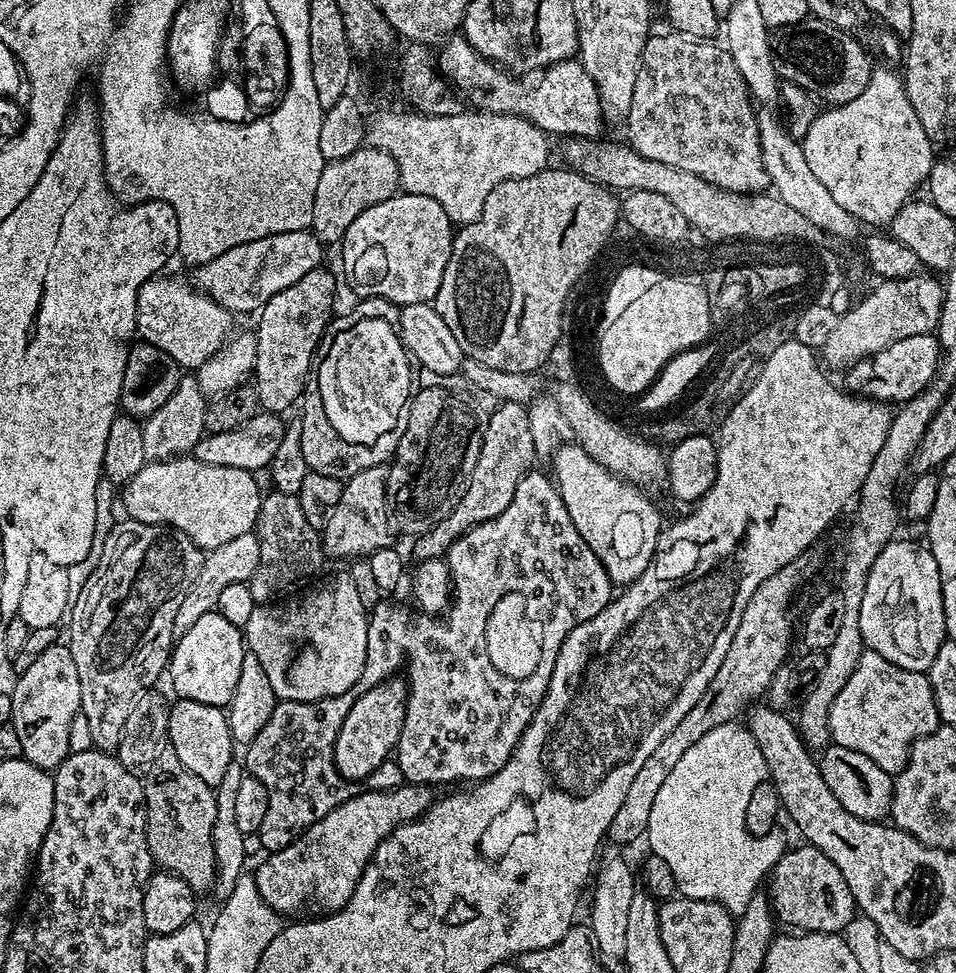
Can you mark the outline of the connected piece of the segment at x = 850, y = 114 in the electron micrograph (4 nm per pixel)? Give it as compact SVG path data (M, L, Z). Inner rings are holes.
M873 67L866 90L854 102L824 111L814 118L802 141L814 178L861 225L891 225L900 208L917 195L916 187L928 180L934 161L933 142L910 106L901 73Z

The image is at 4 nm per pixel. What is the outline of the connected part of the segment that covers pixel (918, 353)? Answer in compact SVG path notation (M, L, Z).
M914 334L914 338L902 338L890 346L886 346L873 356L867 356L865 360L859 360L857 364L847 369L847 391L859 394L869 400L877 402L891 402L899 406L905 400L912 400L923 388L927 388L936 376L936 369L940 367L940 342L932 334Z

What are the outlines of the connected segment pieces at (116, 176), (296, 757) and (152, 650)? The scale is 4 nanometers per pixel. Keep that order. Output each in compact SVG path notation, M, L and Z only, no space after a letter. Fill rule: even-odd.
M288 24L288 38L285 40L288 43L290 66L288 88L285 90L284 96L272 111L243 123L231 124L211 118L195 120L190 113L179 112L174 105L168 104L164 76L156 80L156 76L152 76L152 72L148 72L148 76L140 76L140 72L136 72L136 76L128 76L128 80L120 80L120 76L116 76L116 72L112 72L112 68L104 68L104 95L98 98L99 107L102 109L98 121L100 145L104 151L104 174L108 177L108 189L125 206L145 204L148 200L161 200L174 206L174 210L178 214L180 242L178 256L179 259L184 259L189 266L210 262L214 258L218 258L218 254L226 254L226 250L234 250L234 246L242 246L242 242L254 242L258 238L266 238L268 235L286 234L288 231L305 231L312 227L314 190L318 190L318 178L322 178L322 170L326 163L322 158L322 150L318 150L318 137L322 131L324 107L322 102L318 102L318 90L314 87L314 74L310 74L310 38L304 40L304 32L300 32L300 28L296 28L296 32L292 32L292 28L296 28L296 24Z
M381 602L371 609L368 617L368 633L366 634L366 663L358 682L354 682L350 689L342 694L331 696L320 700L282 700L279 701L270 714L270 722L262 726L258 738L254 738L247 744L245 756L242 756L242 763L247 775L258 778L262 786L266 786L266 798L270 803L266 806L266 819L262 821L258 833L258 841L264 847L265 853L277 852L290 842L294 842L314 822L326 818L330 810L334 810L340 803L348 799L350 795L349 781L336 773L334 762L334 742L338 738L338 730L342 730L342 722L346 722L346 716L350 709L357 702L366 690L378 685L383 680L395 677L396 672L403 666L404 660L408 663L408 701L406 702L406 718L402 722L402 734L396 743L394 762L383 764L377 770L374 783L377 789L383 790L389 786L403 784L427 784L429 786L444 786L451 783L448 776L444 776L444 760L462 760L466 754L470 756L470 740L472 746L476 746L476 736L480 736L480 724L490 718L490 714L496 714L496 694L490 694L490 684L496 684L496 676L488 680L488 688L460 688L460 680L452 680L452 668L464 668L464 664L452 664L452 660L465 660L466 656L432 656L432 624L428 624L428 614L421 620L412 620L411 607L403 608L400 604L387 604Z
M127 518L116 522L113 529L102 547L101 558L98 560L97 568L90 574L89 580L82 586L81 596L77 604L72 608L72 637L66 640L67 646L72 651L74 666L78 666L78 678L80 679L80 712L90 722L91 747L101 752L115 753L118 742L122 738L122 726L126 726L126 714L130 714L130 706L139 692L144 691L145 687L151 685L152 680L165 675L168 661L172 655L174 647L174 616L178 611L178 606L182 603L183 595L191 588L192 580L198 577L199 568L203 564L205 553L186 534L182 534L177 528L169 528L167 524L147 524Z

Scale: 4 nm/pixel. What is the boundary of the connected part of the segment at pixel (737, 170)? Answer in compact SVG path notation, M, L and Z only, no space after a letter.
M675 30L667 31L661 36L649 35L640 55L634 94L630 94L626 113L628 147L646 158L654 158L654 162L666 162L666 166L698 174L726 192L763 193L770 181L762 162L760 131L756 125L758 112L748 95L742 74L738 74L738 66L734 66L734 58L730 58L727 48L712 40L699 40Z

